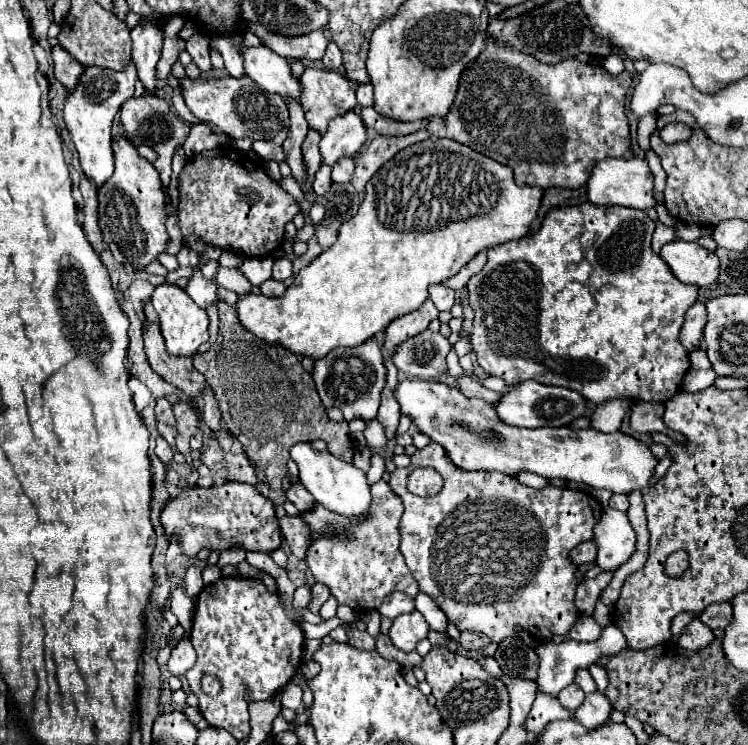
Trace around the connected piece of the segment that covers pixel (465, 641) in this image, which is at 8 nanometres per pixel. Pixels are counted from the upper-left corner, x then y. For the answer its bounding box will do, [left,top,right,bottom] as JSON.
[460,631,490,651]

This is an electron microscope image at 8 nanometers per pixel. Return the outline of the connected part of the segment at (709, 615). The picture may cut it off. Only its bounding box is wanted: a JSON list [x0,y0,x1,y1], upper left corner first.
[700,603,732,629]

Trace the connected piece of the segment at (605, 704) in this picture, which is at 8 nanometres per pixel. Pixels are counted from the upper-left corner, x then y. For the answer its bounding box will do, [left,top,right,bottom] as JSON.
[574,691,612,729]

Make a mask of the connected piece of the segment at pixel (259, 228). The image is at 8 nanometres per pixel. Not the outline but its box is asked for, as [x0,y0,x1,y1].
[178,147,300,257]

